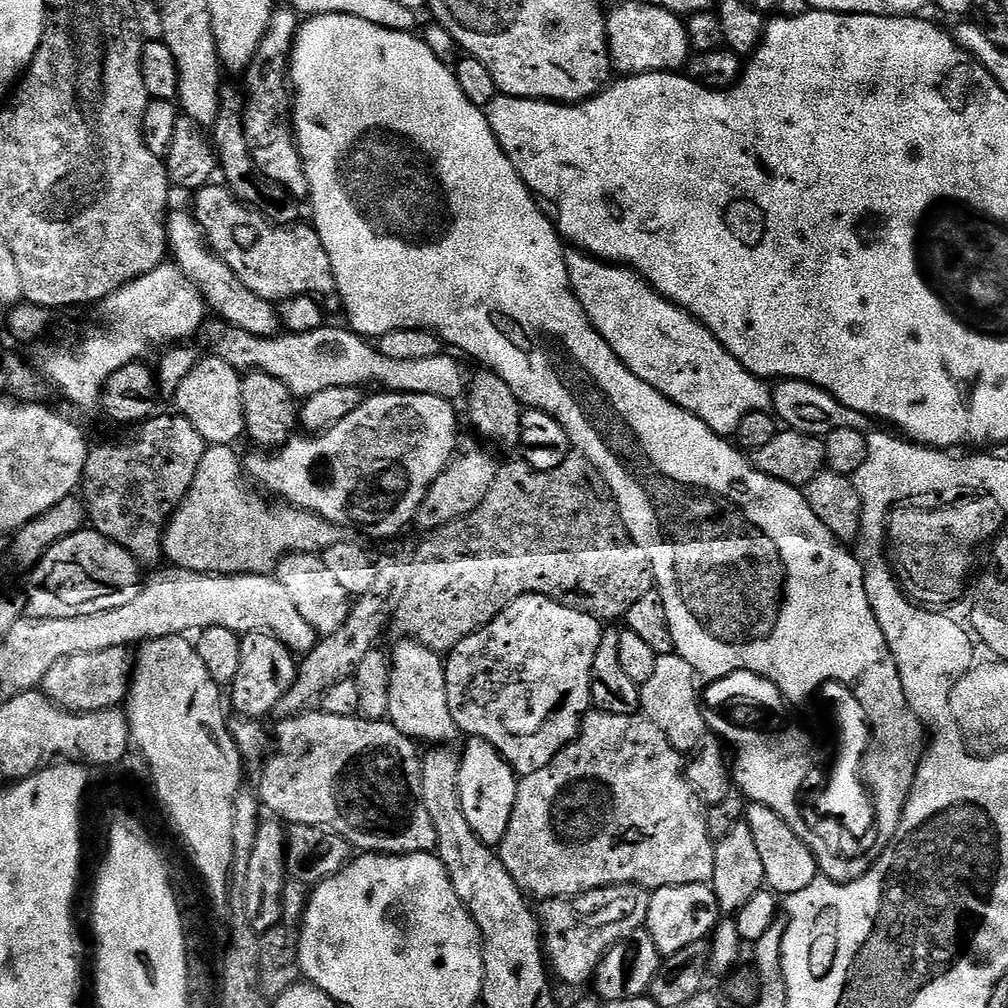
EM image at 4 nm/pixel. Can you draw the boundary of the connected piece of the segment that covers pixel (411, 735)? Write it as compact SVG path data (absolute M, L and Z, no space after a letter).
M400 638L390 651L388 670L388 715L387 719L403 736L413 742L425 740L428 746L448 746L458 736L454 718L450 718L450 706L446 702L446 678L444 677L444 660L441 653L432 651L425 644L411 638Z

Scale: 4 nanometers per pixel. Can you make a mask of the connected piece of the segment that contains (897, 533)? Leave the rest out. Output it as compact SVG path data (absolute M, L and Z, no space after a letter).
M976 494L976 497L974 497L973 500L960 500L957 504L948 504L945 508L934 509L933 512L915 512L914 509L908 507L912 506L904 506L899 510L896 510L901 510L901 512L893 511L886 524L886 548L890 553L890 567L900 587L904 589L905 593L907 593L913 601L919 602L924 606L944 606L940 604L948 604L951 600L959 598L960 591L964 588L964 579L967 578L968 571L972 568L972 555L975 554L976 547L978 547L983 540L986 540L986 542L991 541L993 537L1001 531L999 528L1003 526L1004 520L1006 520L1006 514L1000 509L998 502L994 502L994 498L987 494Z

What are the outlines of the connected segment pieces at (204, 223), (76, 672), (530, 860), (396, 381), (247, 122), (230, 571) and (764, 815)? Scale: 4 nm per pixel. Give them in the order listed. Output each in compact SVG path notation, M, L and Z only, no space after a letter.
M213 182L195 189L196 201L191 211L204 231L209 248L258 298L279 302L291 296L335 297L336 279L332 273L330 254L322 246L316 229L308 222L275 224L249 204L233 196L223 183Z
M127 647L94 650L92 654L70 654L54 662L54 667L46 673L42 691L67 712L101 712L107 708L121 707L128 698L130 683L130 652Z
M589 710L584 716L584 720L580 724L580 735L576 737L572 743L567 744L561 752L553 758L550 762L550 766L542 766L542 770L534 770L534 774L529 776L519 777L516 786L516 801L514 802L514 814L510 818L510 826L502 842L498 846L498 855L500 860L506 866L506 870L510 870L510 874L514 878L514 882L520 887L520 891L527 894L529 897L535 898L540 896L541 901L546 900L558 900L561 898L571 898L573 896L581 896L583 892L589 892L595 888L607 888L610 884L641 884L642 887L649 890L655 890L657 888L665 888L666 886L682 886L683 884L706 884L711 885L714 878L714 854L716 853L716 846L708 829L708 813L706 811L706 805L703 800L697 796L696 791L692 789L691 784L688 782L686 775L686 760L681 753L677 752L675 746L668 741L666 734L661 728L659 728L653 720L649 720L647 716L643 714L637 714L635 716L615 716L614 714L606 714L605 712L598 712L595 710Z
M224 322L205 323L202 332L208 335L208 344L213 353L225 360L230 367L235 368L237 372L265 372L278 382L282 382L292 391L292 395L297 398L307 398L318 394L318 390L326 390L330 386L350 386L351 388L360 388L364 384L381 384L381 389L390 392L405 392L406 394L430 394L443 400L459 401L466 392L466 372L460 369L460 364L455 360L455 355L447 356L441 354L434 358L421 358L418 362L394 362L394 358L386 358L380 352L379 347L372 348L367 339L357 336L355 332L347 327L331 328L325 326L307 332L306 334L277 334L274 336L259 336L252 334L242 328L229 326Z
M287 6L273 7L272 17L266 26L266 34L262 34L262 42L258 42L258 50L254 50L254 58L242 73L242 91L244 93L244 133L246 146L250 148L250 158L254 158L254 166L266 178L278 182L296 201L304 202L310 197L310 182L306 178L304 163L296 145L291 115L294 111L294 93L290 83L290 65L292 63L292 48L296 44L296 36L302 23L301 13Z
M214 444L208 447L206 454L202 454L202 462L198 462L192 485L181 504L168 517L164 530L164 560L169 565L191 572L211 572L214 576L266 576L275 573L276 563L290 552L322 554L330 546L347 544L357 539L355 528L331 524L326 518L307 512L305 508L296 508L287 502L273 502L259 491L251 492L245 465L241 457L240 460L236 457L236 450L227 444Z
M749 803L746 808L746 823L754 834L754 842L758 845L758 854L762 857L764 883L771 891L786 898L798 890L806 890L806 886L817 883L818 865L816 856L794 830L772 808L764 804Z

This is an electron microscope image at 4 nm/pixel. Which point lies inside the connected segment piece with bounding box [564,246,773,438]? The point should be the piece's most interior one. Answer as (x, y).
(663, 344)

